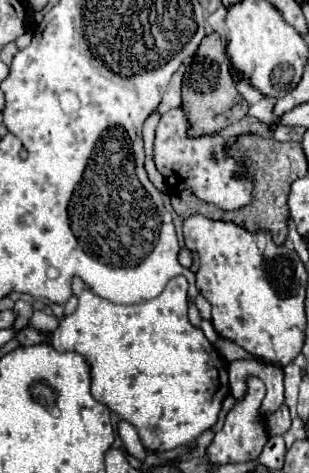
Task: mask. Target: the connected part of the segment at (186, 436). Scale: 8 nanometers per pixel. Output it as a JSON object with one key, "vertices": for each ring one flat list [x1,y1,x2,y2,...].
{"vertices":[[185,276,173,278,165,290,141,304,113,304,97,294,81,280,73,280,73,294,79,298,79,306,73,314,57,326,49,336,41,336,35,328,25,328,17,334,19,344,29,346,37,342,49,342,59,352,77,352,87,358,91,368,91,394,103,402,119,418,127,420,139,434,145,450,163,452,195,442,205,430,209,430,221,412,221,404,229,394,229,386,221,384,223,360,217,348,205,338,203,330,193,326,187,316,187,280]]}

